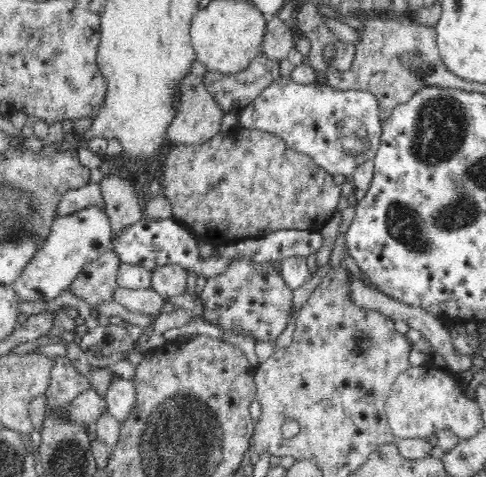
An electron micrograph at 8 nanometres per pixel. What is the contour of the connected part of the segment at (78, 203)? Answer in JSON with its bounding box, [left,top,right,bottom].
[56,181,106,216]

